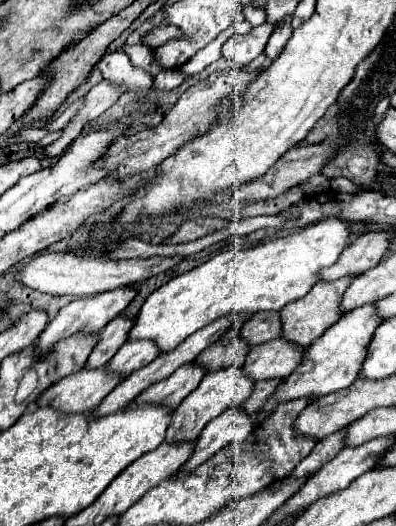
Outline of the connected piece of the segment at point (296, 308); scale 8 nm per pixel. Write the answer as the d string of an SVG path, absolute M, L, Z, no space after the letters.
M344 276L344 278L334 280L334 282L320 280L302 300L294 300L294 304L286 304L286 308L282 308L282 312L280 312L282 324L284 324L282 336L288 338L290 342L300 344L300 346L310 346L318 336L322 336L322 332L326 328L330 328L332 324L336 324L340 320L340 316L342 316L342 310L340 310L342 292L346 292L352 278L354 276Z

